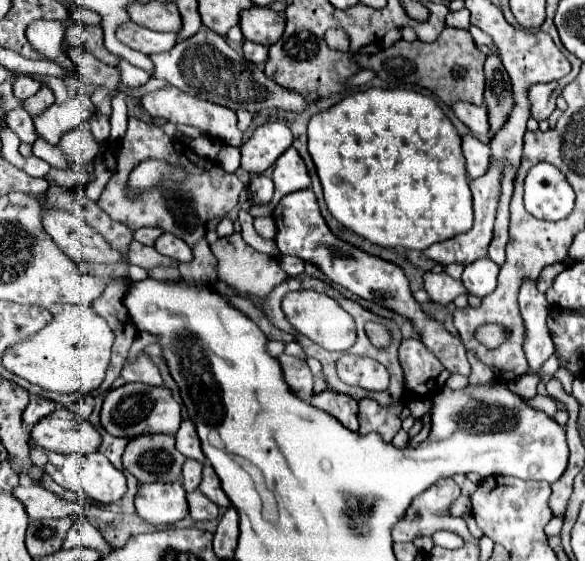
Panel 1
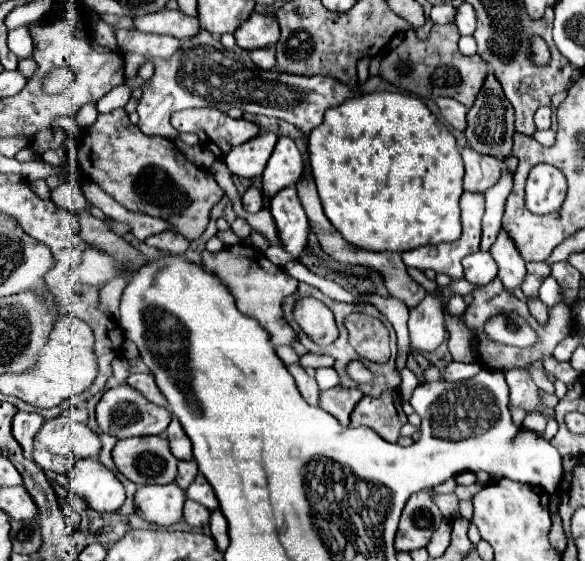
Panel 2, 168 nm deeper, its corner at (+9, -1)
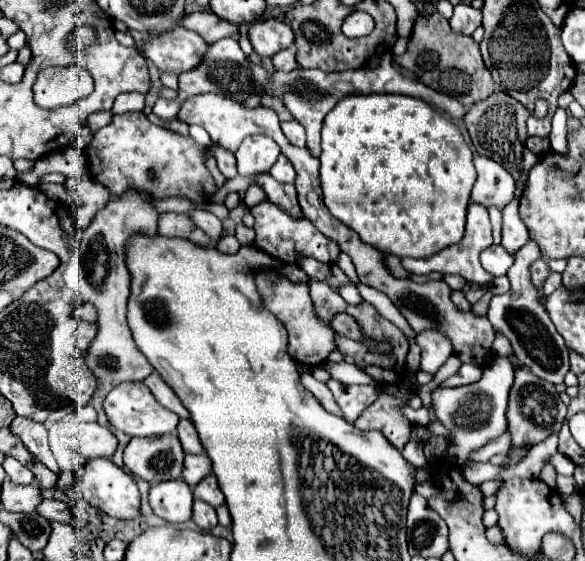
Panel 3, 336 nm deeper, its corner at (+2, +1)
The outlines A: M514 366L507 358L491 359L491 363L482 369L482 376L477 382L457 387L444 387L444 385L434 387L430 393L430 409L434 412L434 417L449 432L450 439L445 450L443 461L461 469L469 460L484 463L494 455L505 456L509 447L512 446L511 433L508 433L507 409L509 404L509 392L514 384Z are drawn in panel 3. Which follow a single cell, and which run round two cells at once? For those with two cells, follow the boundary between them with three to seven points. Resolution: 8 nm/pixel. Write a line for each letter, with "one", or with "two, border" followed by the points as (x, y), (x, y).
A: two, border (506, 431), (475, 451), (470, 456), (471, 459)

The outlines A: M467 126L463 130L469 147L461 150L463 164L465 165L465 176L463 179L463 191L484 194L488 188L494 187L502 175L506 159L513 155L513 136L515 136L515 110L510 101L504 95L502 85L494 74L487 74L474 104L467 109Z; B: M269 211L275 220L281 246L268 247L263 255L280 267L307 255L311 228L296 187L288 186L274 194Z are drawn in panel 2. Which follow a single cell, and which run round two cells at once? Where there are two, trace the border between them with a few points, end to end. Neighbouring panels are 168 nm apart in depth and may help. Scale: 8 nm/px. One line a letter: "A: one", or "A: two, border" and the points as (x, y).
A: two, border (468, 147), (472, 147), (479, 153), (492, 155), (503, 164)
B: one

